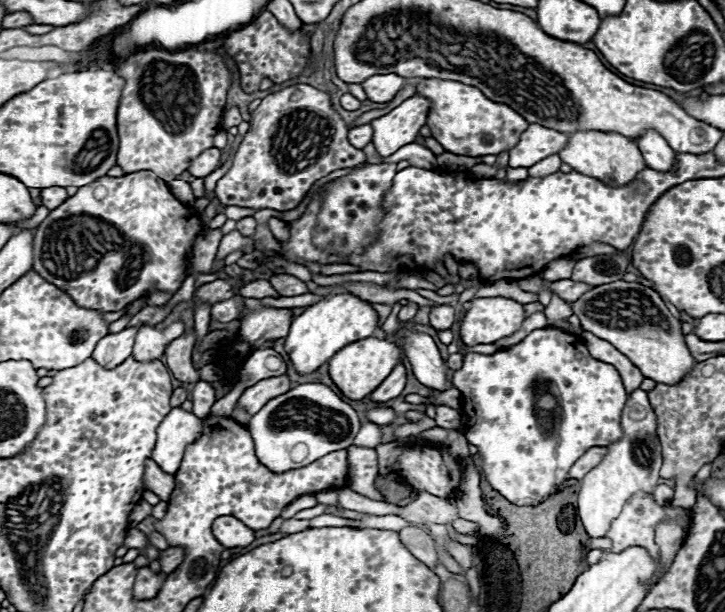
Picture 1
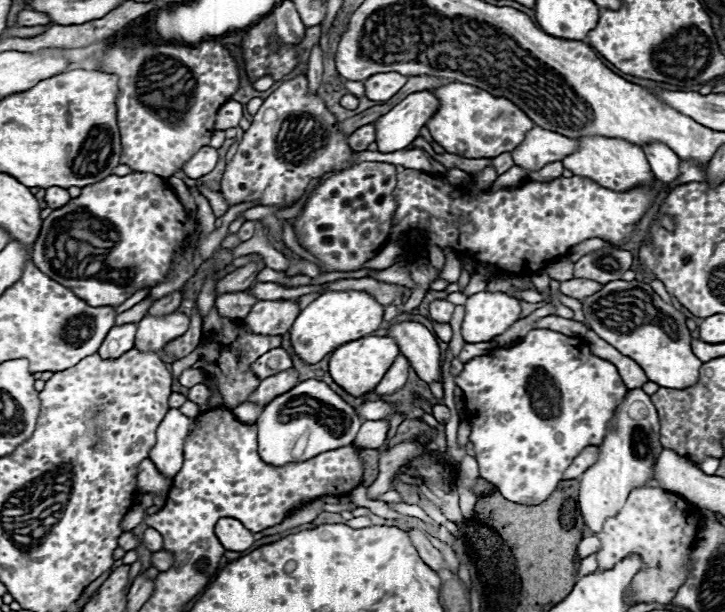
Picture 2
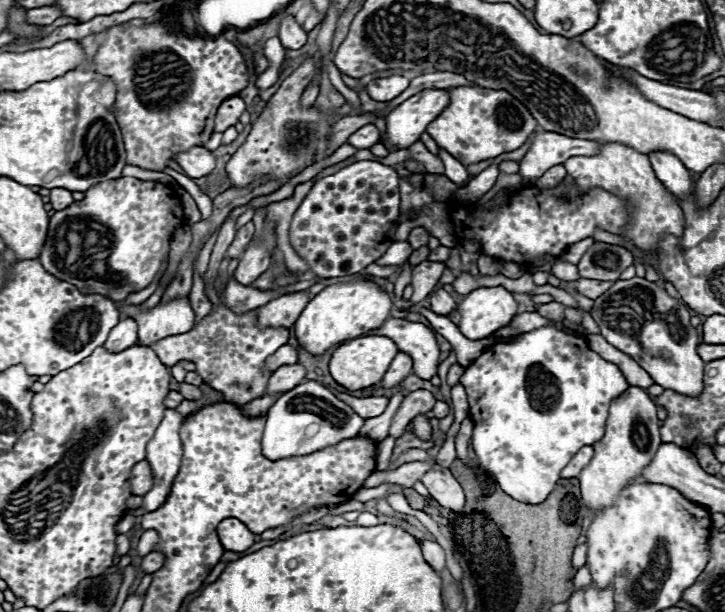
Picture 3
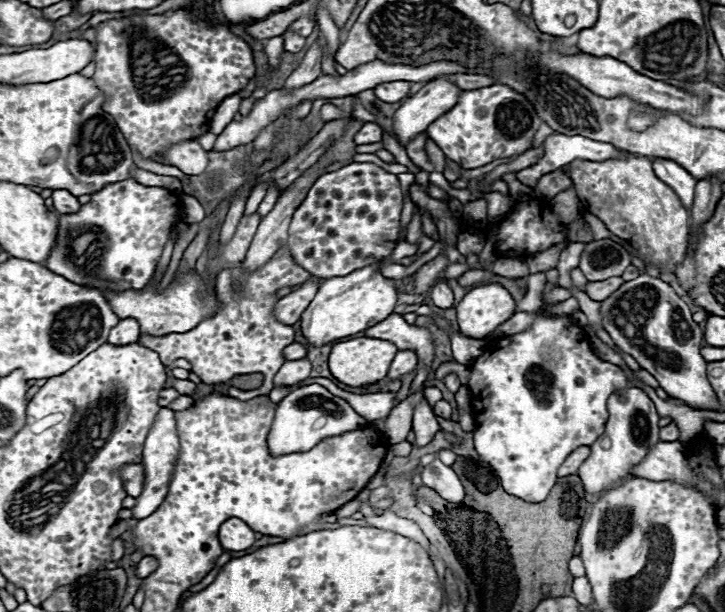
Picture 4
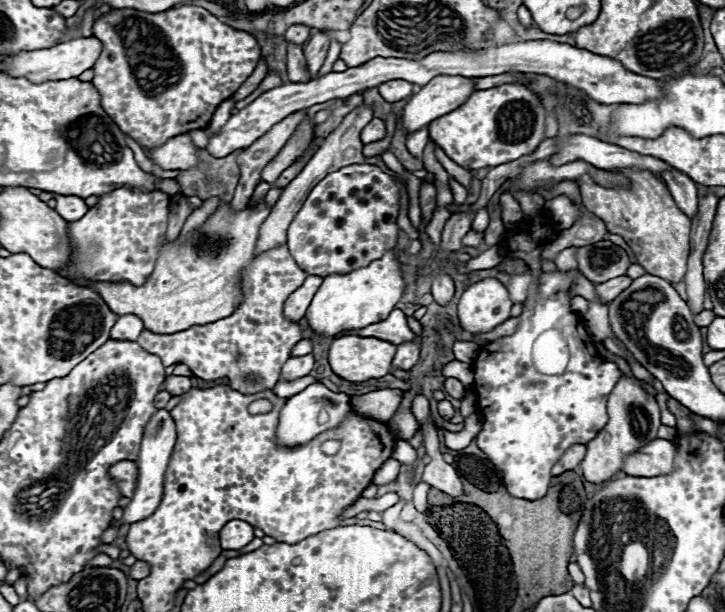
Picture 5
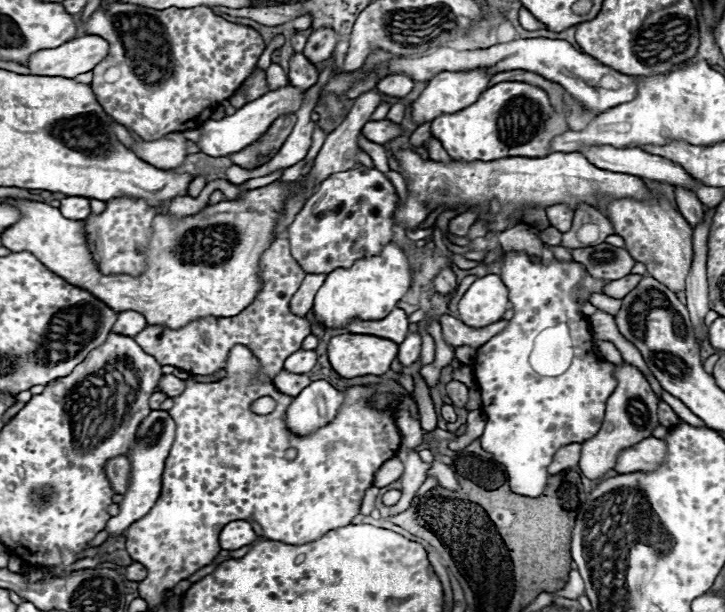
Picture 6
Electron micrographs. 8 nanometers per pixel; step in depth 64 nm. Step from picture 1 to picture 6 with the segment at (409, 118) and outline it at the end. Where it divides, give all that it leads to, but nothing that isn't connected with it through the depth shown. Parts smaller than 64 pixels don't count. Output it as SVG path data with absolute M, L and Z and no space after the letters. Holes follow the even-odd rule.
M488 66L484 68L476 68L476 70L458 70L458 72L440 72L438 76L434 76L428 86L424 88L424 92L420 94L420 98L412 104L412 118L414 122L422 124L428 120L434 120L438 114L450 114L450 112L458 112L470 104L474 104L478 100L478 96L490 86L490 80L494 78L494 74L488 72Z

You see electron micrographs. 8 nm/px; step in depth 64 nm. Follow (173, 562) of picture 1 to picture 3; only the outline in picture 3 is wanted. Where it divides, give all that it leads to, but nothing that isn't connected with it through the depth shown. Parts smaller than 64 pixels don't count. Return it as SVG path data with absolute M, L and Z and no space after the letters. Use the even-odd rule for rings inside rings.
M150 552L148 556L142 558L142 566L140 566L140 570L142 570L144 574L152 574L152 572L160 570L162 564L164 564L164 556L162 556L160 552Z

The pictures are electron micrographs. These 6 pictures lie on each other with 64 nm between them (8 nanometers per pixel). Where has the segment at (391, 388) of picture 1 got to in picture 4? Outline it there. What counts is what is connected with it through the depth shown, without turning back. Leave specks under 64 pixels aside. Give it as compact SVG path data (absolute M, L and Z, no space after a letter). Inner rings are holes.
M398 350L396 358L392 360L392 366L388 370L388 376L392 380L396 380L398 376L412 372L416 368L416 364L418 364L418 356L414 350Z

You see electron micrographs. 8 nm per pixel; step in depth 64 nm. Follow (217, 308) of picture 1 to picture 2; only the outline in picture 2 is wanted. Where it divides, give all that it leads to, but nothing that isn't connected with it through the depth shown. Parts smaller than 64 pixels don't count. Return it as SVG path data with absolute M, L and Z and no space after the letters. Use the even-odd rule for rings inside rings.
M246 290L226 292L226 294L216 298L216 308L218 308L220 316L226 316L226 318L246 318L250 308L254 306L254 302L258 302L258 298L254 298Z

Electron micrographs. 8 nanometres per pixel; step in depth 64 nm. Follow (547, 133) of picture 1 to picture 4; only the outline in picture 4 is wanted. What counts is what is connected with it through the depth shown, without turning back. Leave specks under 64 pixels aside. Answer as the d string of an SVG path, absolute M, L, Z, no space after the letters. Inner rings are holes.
M552 134L544 142L544 156L538 164L522 170L516 178L526 186L536 186L538 178L554 172L558 168L568 166L574 160L590 160L590 162L606 162L616 158L626 158L626 152L618 150L612 144L590 140L586 136L566 136L566 134Z

